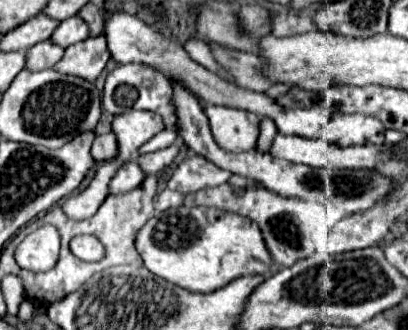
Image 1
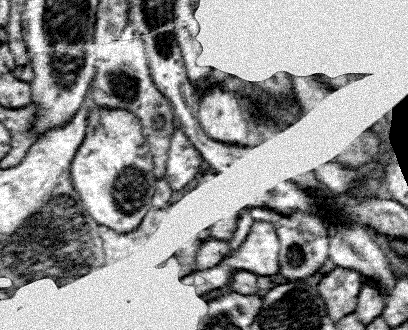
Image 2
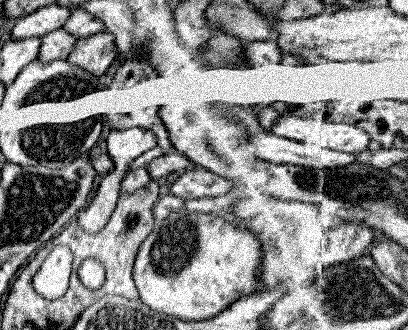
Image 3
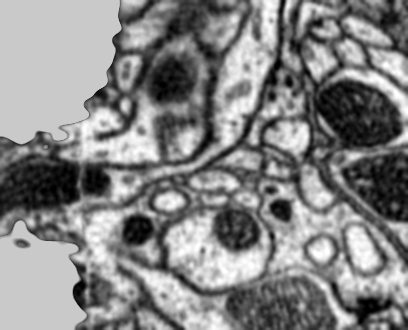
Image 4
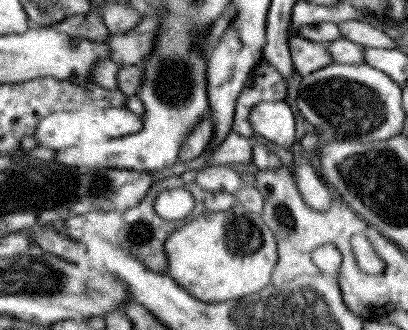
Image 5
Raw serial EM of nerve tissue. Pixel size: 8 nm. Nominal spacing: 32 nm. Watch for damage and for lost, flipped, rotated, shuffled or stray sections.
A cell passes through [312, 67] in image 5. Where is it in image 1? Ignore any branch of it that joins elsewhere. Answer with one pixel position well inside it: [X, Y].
[88, 59]

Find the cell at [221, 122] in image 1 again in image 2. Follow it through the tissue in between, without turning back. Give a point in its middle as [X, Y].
[223, 117]

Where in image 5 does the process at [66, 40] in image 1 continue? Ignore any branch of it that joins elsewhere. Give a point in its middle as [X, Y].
[325, 31]

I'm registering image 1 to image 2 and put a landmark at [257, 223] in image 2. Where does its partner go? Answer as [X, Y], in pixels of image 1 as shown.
[157, 127]

